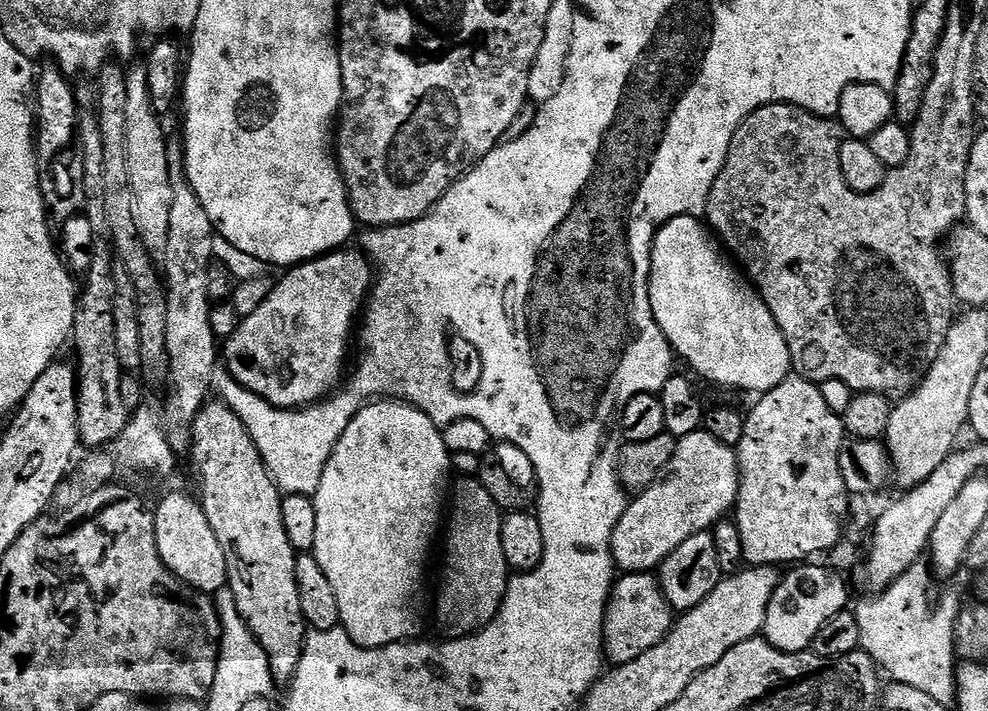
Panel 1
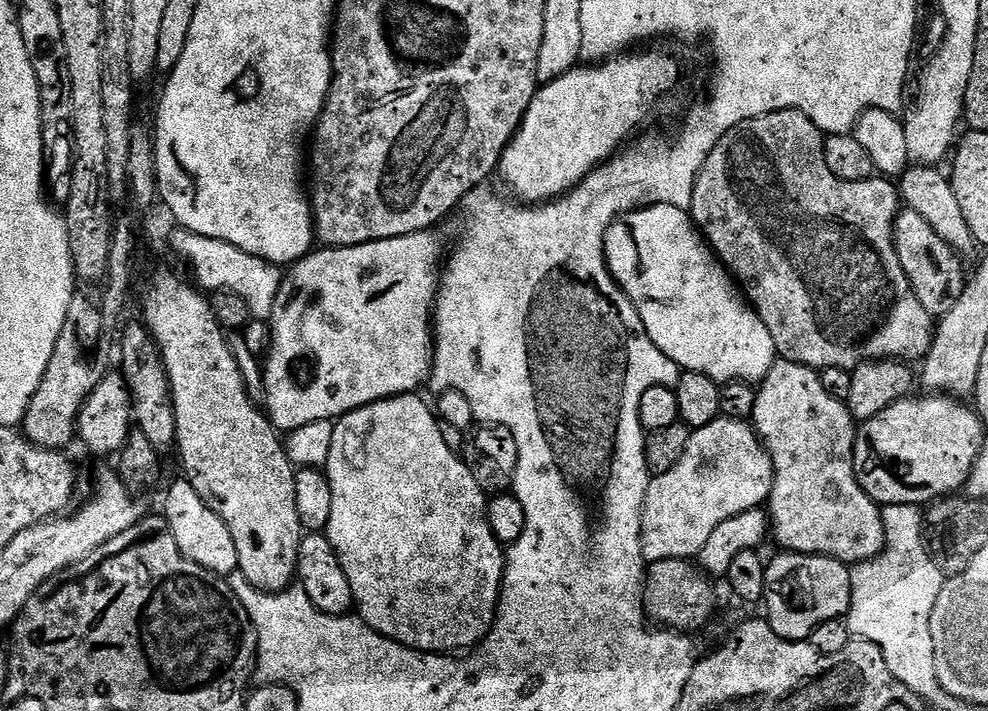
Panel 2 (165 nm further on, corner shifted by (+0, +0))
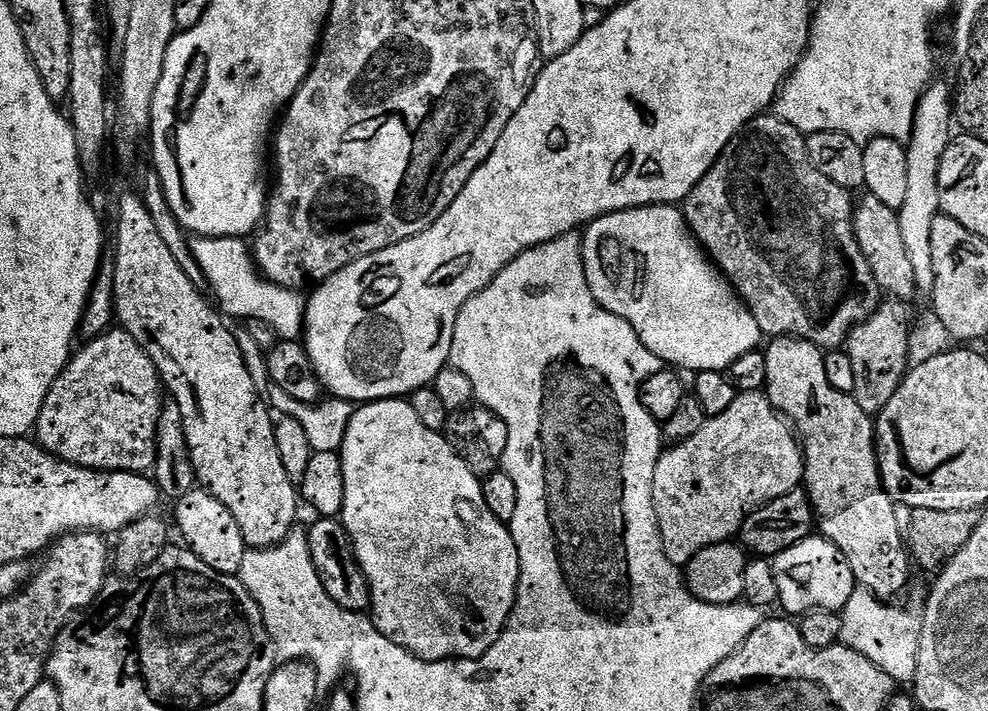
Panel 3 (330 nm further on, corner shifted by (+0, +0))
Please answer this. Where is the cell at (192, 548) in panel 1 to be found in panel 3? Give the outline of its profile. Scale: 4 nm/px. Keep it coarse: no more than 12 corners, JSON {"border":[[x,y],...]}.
{"border":[[199,486],[175,501],[181,541],[236,576],[246,545],[234,514]]}

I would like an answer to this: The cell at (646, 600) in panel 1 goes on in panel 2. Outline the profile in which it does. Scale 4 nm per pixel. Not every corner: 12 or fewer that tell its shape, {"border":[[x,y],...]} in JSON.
{"border":[[653,560],[644,614],[696,634],[716,592],[692,560]]}

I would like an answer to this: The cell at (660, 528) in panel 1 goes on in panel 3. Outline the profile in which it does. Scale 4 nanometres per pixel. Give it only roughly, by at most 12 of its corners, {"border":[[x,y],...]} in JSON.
{"border":[[763,391],[661,451],[666,558],[692,563],[799,489],[804,450]]}

